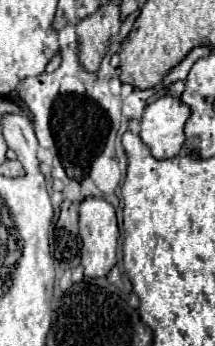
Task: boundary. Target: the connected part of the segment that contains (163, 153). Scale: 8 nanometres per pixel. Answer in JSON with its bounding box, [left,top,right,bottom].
[138,95,190,159]

